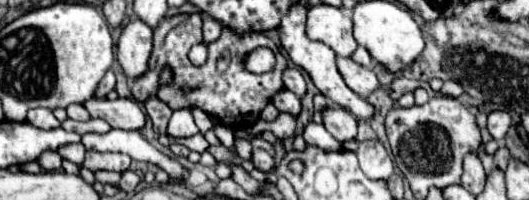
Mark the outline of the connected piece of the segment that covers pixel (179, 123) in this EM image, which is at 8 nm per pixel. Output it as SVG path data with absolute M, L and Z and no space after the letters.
M178 109L172 113L170 123L168 123L168 135L182 139L182 137L192 137L198 133L198 127L190 115L188 109Z

